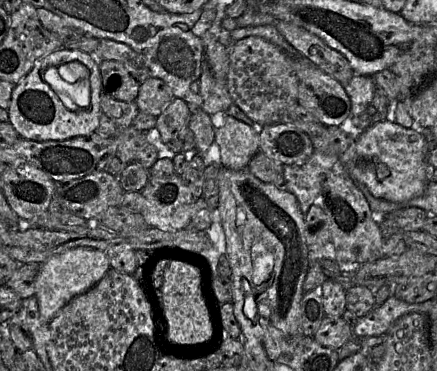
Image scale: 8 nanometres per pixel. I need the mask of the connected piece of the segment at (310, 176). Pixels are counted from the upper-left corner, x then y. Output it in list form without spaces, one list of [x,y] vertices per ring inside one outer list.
[[[314,151],[303,165],[284,166],[285,189],[295,195],[299,202],[301,212],[304,215],[306,215],[313,204],[318,203],[324,179],[329,173],[332,173],[331,170],[339,160],[339,157],[334,154]]]

